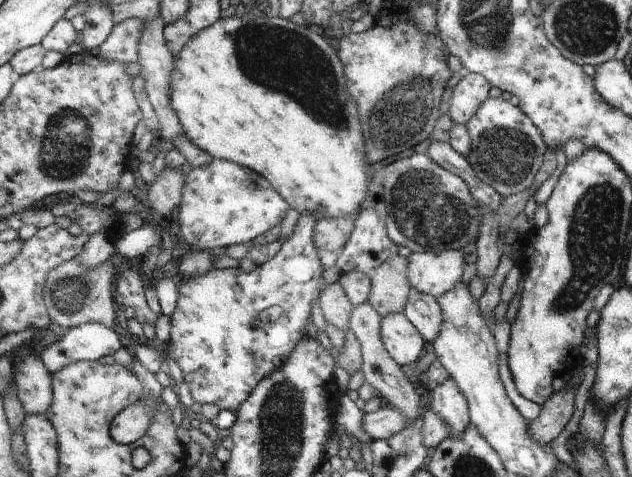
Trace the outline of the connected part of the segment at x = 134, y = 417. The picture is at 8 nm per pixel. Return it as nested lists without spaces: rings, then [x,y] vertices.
[[[133,359],[133,372],[141,380],[143,391],[146,392],[146,397],[141,401],[135,402],[132,406],[129,406],[126,410],[123,410],[112,422],[110,429],[111,437],[114,442],[121,445],[128,445],[139,438],[144,438],[151,430],[153,426],[153,420],[158,418],[159,409],[163,407],[163,386],[161,382],[157,380],[157,376],[148,372],[137,359]]]

